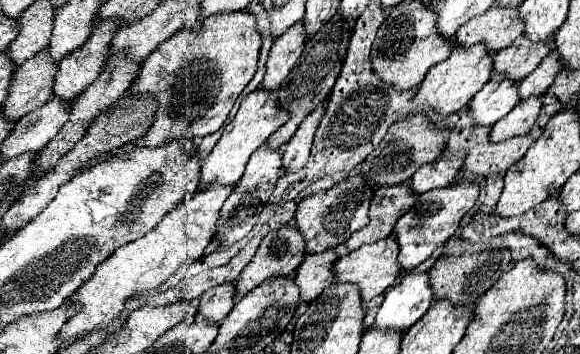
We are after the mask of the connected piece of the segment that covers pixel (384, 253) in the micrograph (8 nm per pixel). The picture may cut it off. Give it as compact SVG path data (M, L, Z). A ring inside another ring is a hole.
M389 235L387 239L381 239L373 245L363 245L357 251L351 251L349 255L341 257L337 261L337 267L333 267L333 273L339 283L343 283L343 281L357 283L361 287L361 299L363 299L363 303L367 303L373 297L385 293L395 283L395 279L401 275L401 265L397 261L397 255L399 255L399 245L397 245L395 237Z

